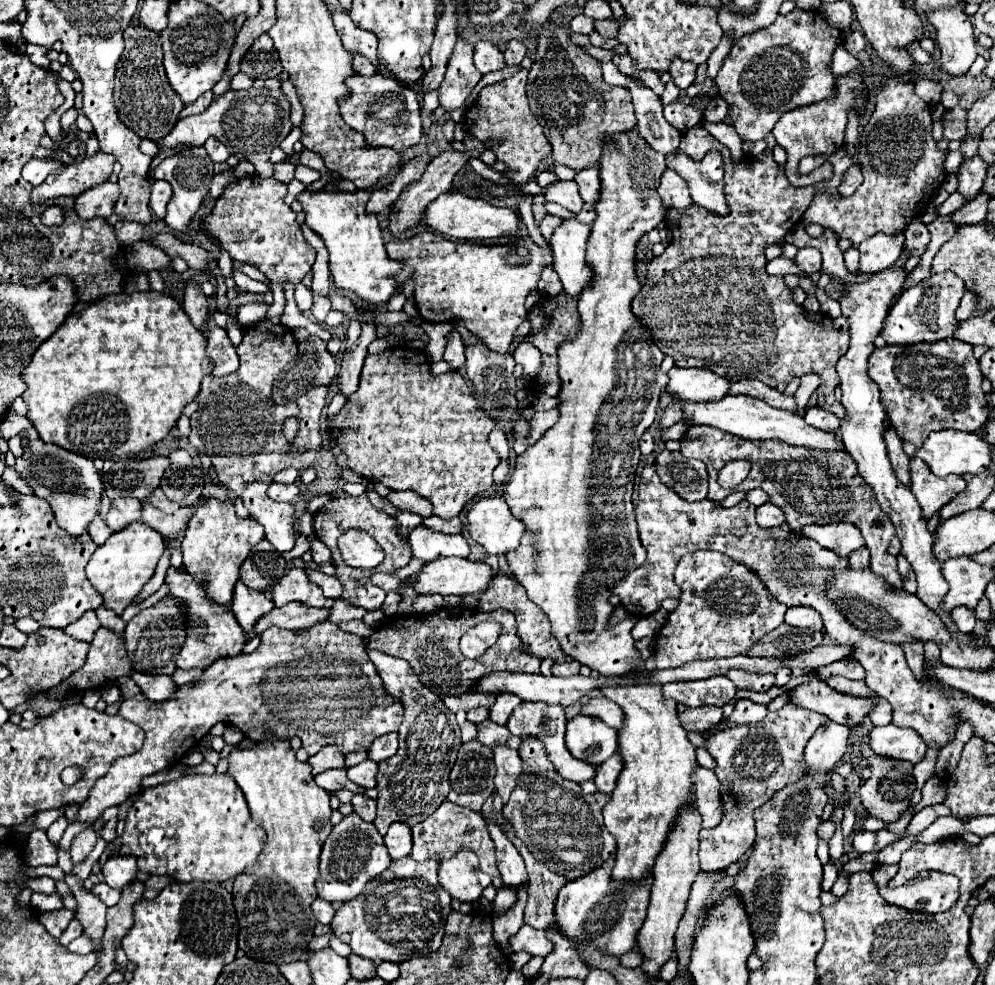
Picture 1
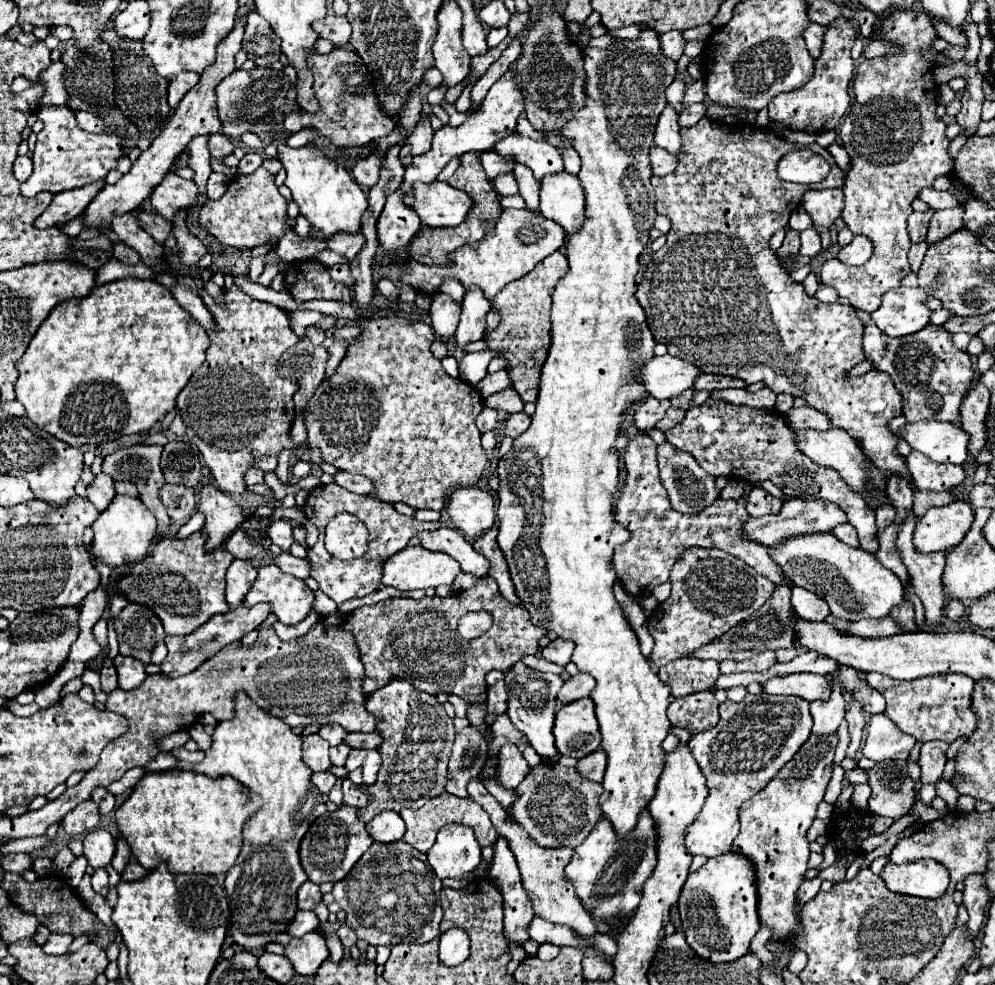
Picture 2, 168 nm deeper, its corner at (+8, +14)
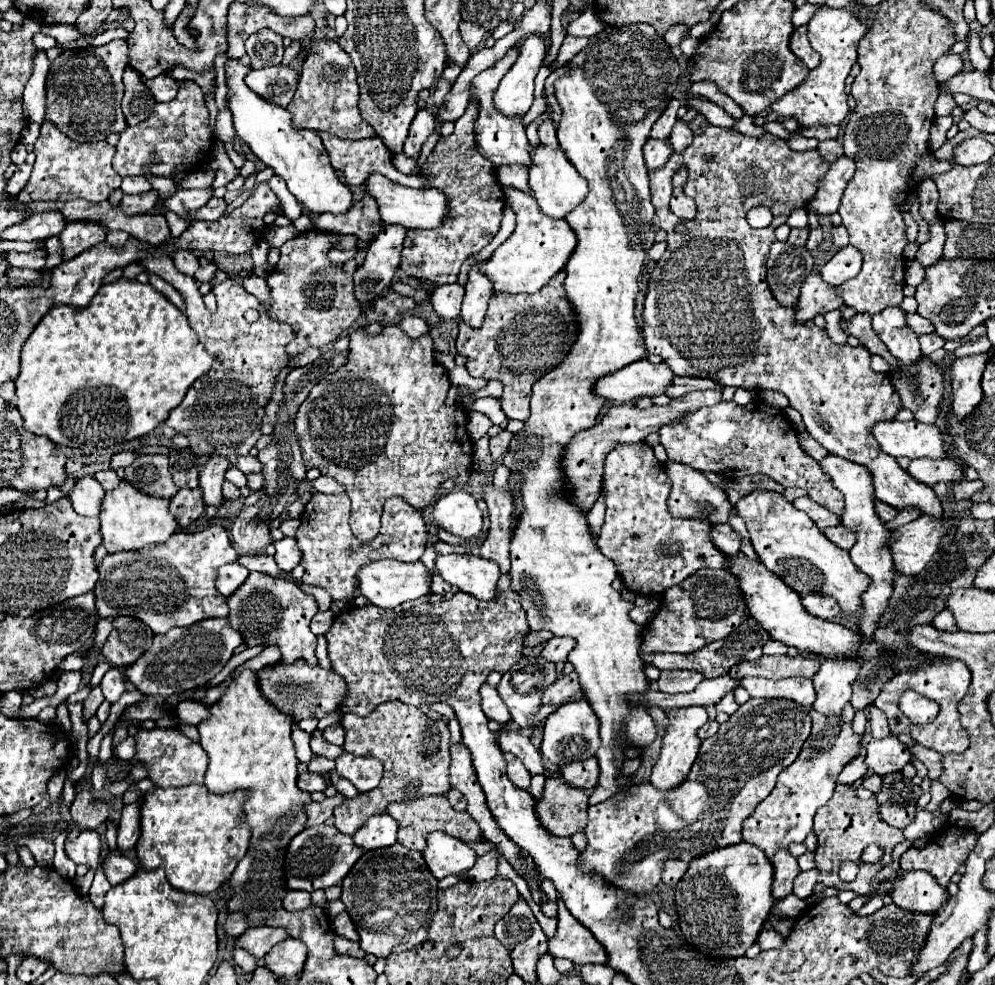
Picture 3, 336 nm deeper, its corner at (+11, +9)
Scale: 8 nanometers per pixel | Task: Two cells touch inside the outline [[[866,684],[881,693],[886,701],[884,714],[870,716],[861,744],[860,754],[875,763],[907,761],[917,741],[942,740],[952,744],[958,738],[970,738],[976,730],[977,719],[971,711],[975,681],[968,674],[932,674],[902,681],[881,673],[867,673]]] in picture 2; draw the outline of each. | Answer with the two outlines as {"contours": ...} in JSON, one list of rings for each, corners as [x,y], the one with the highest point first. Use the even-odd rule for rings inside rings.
{"contours":[[[[867,673],[866,684],[885,698],[884,713],[901,731],[913,736],[918,742],[942,740],[952,744],[958,738],[970,738],[976,730],[977,719],[971,711],[975,681],[968,674],[932,674],[902,681],[885,677],[881,673]]],[[[885,713],[870,717],[860,754],[875,763],[910,759],[911,749],[918,740],[901,731]]]]}

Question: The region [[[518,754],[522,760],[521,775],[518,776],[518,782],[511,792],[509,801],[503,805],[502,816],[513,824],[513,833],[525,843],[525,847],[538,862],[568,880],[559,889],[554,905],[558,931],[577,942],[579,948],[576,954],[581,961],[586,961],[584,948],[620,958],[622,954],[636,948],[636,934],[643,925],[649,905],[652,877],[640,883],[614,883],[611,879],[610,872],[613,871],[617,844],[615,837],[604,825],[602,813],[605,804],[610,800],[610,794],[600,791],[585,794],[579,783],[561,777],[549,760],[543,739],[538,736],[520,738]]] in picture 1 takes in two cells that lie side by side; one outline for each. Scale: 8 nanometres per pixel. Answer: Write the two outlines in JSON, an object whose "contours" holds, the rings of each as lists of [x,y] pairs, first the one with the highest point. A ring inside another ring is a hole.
{"contours":[[[[538,736],[520,738],[518,754],[522,760],[521,775],[518,776],[518,782],[511,792],[509,801],[503,805],[502,816],[513,824],[513,833],[525,843],[533,857],[545,864],[551,872],[560,874],[568,881],[581,879],[582,876],[588,875],[588,872],[614,859],[617,844],[615,837],[604,825],[602,813],[605,804],[610,800],[610,794],[600,791],[585,794],[579,783],[561,777],[549,760],[543,739]]],[[[614,859],[588,872],[588,875],[582,876],[581,879],[567,881],[557,894],[554,915],[558,931],[577,942],[579,948],[576,954],[584,962],[584,948],[618,958],[629,950],[634,950],[636,934],[646,917],[652,877],[640,883],[614,883],[610,874],[613,867]]]]}

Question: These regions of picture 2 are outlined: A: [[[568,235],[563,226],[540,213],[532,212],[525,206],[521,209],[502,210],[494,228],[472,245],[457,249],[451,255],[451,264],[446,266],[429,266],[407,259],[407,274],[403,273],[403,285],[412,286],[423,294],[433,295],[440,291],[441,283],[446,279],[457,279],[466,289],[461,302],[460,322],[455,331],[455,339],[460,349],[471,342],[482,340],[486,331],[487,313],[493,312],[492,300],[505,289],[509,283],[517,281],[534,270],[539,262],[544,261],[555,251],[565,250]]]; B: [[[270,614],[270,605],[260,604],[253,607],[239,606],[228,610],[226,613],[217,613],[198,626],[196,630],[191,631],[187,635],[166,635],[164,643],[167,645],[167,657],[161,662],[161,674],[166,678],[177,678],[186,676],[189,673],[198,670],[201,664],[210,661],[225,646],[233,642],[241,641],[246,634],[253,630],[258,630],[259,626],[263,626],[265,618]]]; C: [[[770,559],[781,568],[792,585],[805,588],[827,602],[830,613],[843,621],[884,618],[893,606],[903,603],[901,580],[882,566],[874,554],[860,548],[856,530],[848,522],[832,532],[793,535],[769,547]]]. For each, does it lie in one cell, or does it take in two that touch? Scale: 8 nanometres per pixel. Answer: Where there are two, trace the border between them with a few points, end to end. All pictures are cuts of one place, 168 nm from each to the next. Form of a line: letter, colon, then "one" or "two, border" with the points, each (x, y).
A: two, border (466, 289), (474, 285), (479, 286), (483, 294), (491, 301)
B: one
C: two, border (832, 532), (847, 545), (859, 547)

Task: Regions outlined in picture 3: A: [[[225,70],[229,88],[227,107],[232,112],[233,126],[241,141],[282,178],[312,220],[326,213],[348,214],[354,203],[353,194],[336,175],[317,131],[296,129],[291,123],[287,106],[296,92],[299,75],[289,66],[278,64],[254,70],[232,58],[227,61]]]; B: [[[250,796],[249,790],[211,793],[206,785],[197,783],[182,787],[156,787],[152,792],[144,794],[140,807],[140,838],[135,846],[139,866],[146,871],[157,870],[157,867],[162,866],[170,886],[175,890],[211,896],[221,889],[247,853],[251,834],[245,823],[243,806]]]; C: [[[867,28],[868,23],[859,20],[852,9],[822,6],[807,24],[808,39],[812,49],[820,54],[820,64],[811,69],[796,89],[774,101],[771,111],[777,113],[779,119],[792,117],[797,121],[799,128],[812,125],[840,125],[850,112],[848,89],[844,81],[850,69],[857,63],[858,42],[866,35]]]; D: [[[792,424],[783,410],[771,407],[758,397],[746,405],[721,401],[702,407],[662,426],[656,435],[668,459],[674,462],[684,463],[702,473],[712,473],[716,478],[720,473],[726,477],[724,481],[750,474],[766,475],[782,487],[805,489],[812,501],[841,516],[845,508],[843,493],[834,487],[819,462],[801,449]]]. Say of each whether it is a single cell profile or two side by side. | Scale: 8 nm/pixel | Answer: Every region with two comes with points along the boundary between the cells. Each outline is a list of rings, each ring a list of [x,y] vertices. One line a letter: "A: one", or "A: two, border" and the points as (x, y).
A: two, border (251, 69), (244, 76), (243, 81), (266, 101), (286, 108)
B: one
C: one
D: one

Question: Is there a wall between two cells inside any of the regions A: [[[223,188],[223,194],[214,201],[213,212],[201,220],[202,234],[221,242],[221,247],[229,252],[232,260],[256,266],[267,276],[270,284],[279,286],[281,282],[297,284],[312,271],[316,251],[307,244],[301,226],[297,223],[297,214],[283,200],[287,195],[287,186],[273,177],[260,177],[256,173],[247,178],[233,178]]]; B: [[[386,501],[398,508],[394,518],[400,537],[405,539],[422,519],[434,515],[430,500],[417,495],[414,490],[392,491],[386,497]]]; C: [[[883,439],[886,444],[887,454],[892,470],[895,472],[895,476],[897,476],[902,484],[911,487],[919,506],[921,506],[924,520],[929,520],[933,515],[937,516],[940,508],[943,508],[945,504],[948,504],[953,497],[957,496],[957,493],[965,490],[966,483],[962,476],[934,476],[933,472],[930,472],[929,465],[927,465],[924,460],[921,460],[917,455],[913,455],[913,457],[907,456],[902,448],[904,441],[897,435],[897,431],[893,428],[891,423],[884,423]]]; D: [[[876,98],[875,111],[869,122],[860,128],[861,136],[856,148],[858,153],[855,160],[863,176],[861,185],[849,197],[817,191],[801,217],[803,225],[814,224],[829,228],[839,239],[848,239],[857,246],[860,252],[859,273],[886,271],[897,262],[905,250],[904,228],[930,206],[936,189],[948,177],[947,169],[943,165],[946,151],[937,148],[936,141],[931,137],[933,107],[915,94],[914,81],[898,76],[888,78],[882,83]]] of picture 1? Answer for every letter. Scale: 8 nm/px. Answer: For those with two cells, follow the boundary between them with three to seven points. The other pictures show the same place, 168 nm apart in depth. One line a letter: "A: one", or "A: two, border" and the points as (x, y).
A: one
B: two, border (398, 509), (414, 512), (422, 518)
C: two, border (910, 457), (908, 462), (910, 486)
D: two, border (902, 231), (898, 230), (888, 233), (876, 231), (856, 245)

